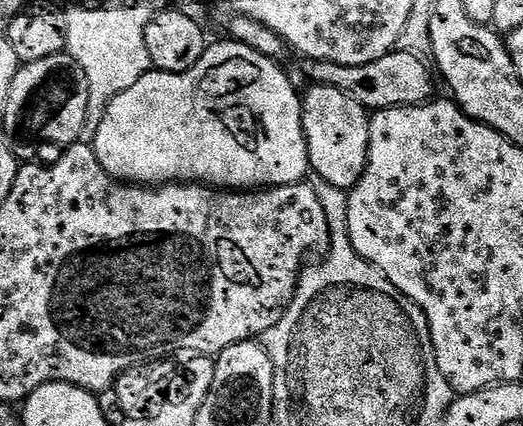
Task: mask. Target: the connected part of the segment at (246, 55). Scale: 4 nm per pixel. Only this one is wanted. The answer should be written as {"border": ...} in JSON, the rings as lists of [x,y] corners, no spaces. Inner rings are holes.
{"border":[[[223,39],[211,44],[204,51],[202,58],[183,73],[159,73],[151,71],[143,75],[140,83],[128,87],[124,95],[116,95],[112,103],[104,111],[104,119],[100,119],[100,127],[94,136],[93,151],[96,159],[104,167],[109,177],[119,183],[129,183],[139,187],[161,187],[171,183],[201,183],[207,187],[217,187],[223,191],[257,191],[275,185],[297,185],[307,180],[306,173],[311,172],[308,159],[306,136],[302,126],[302,98],[299,90],[289,82],[287,72],[278,67],[279,62],[273,57],[265,57],[252,47],[239,41]]]}

